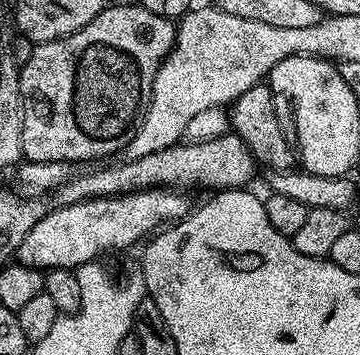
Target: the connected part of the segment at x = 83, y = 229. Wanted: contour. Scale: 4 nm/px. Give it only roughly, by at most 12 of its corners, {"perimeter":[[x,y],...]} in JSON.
{"perimeter":[[150,187],[53,207],[16,262],[71,271],[191,210]]}

